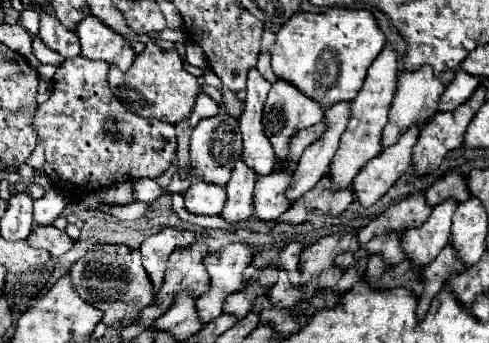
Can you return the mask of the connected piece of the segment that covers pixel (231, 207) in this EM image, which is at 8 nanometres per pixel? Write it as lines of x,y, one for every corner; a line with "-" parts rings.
236,160
232,178
226,184
228,200
222,210
222,218
230,224
244,222
254,214
254,186
256,186
256,172
244,164
244,160

